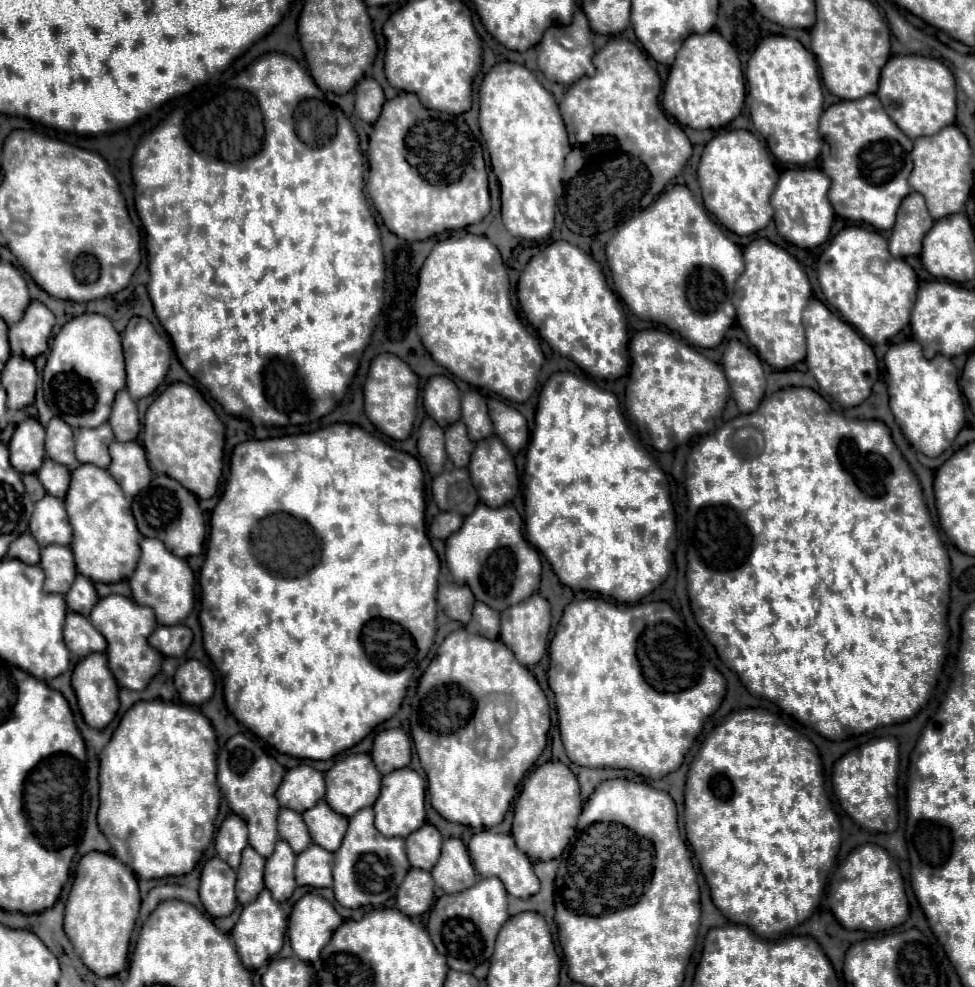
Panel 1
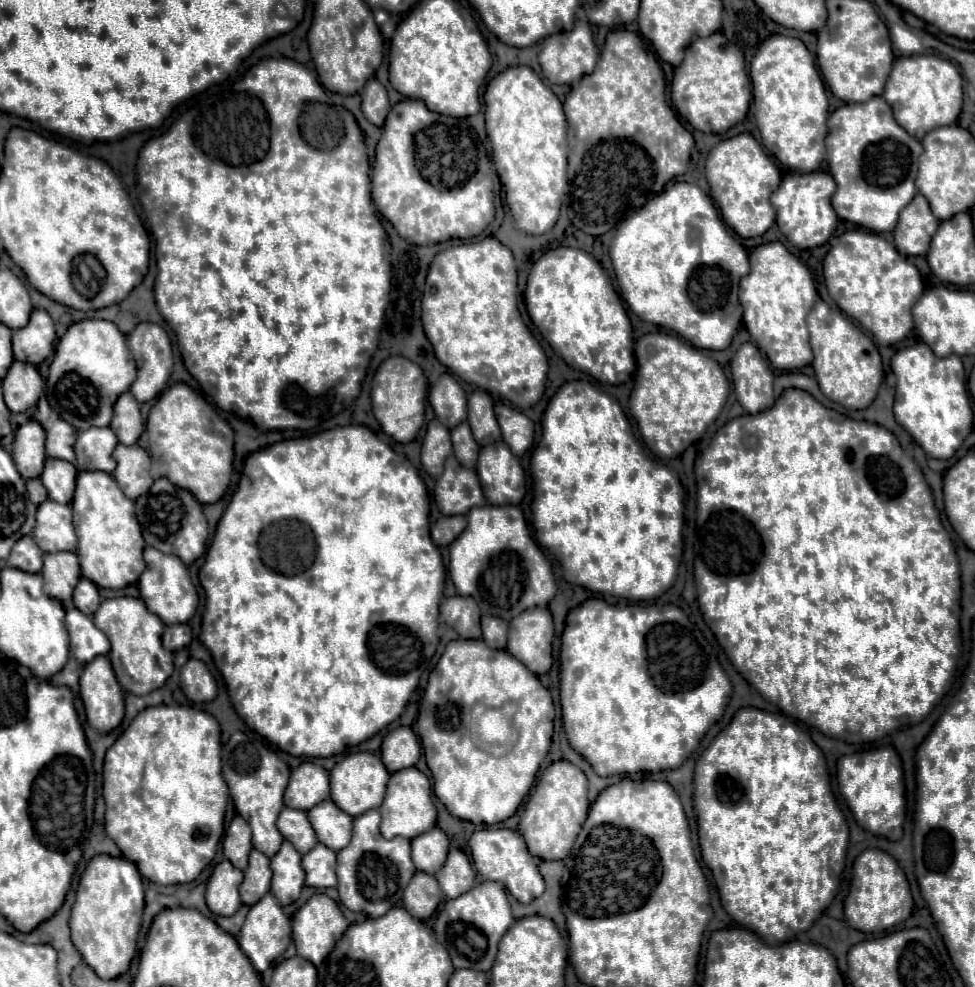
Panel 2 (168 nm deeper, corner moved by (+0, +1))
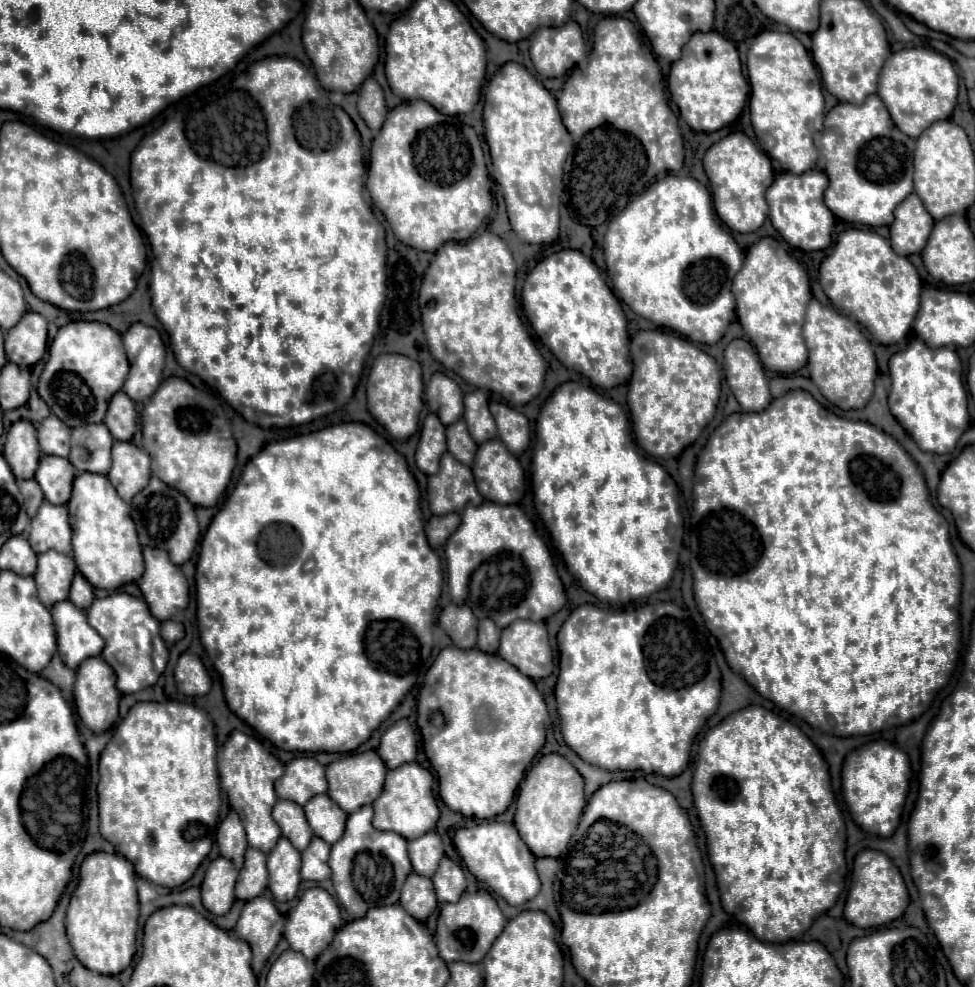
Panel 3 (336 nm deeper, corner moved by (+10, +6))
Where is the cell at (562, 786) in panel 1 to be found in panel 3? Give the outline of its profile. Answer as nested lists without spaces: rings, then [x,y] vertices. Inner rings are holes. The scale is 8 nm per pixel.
[[[547,754],[531,766],[519,786],[515,826],[523,842],[529,846],[529,850],[533,850],[535,856],[559,858],[565,852],[573,832],[577,830],[585,804],[587,800],[583,790],[583,778],[577,768],[559,754]]]

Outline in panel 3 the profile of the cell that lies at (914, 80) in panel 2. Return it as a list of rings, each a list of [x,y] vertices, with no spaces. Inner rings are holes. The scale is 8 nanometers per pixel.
[[[905,48],[891,54],[879,76],[879,98],[903,134],[919,138],[933,122],[947,120],[957,104],[959,78],[953,62],[933,48]]]

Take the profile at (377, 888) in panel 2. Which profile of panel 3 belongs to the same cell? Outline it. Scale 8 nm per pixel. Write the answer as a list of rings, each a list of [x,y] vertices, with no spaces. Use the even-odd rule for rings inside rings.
[[[363,806],[361,810],[349,814],[345,834],[333,844],[329,866],[333,870],[333,886],[341,906],[353,916],[363,918],[369,908],[397,904],[401,896],[401,886],[405,878],[413,872],[407,856],[407,840],[395,832],[375,830],[371,824],[373,808]]]

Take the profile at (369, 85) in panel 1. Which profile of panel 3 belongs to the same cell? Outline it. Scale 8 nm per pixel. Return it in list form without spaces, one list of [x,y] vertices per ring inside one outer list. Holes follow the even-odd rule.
[[[367,78],[359,90],[359,102],[357,102],[357,110],[361,114],[361,118],[365,120],[365,124],[371,128],[373,134],[377,134],[385,122],[387,116],[387,108],[385,108],[385,96],[381,86],[377,84],[377,80]]]

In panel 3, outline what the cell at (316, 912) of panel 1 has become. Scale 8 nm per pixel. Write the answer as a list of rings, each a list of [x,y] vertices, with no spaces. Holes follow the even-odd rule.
[[[309,888],[303,892],[303,896],[299,898],[299,904],[291,910],[287,918],[285,938],[293,950],[305,954],[305,958],[309,960],[315,960],[325,950],[325,946],[329,946],[329,942],[333,940],[333,934],[341,926],[343,926],[343,918],[333,896],[323,888]]]

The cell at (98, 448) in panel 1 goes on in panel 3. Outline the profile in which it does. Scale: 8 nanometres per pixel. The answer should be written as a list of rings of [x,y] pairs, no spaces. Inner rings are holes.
[[[105,424],[81,426],[71,434],[71,454],[69,462],[77,472],[97,472],[107,474],[111,466],[111,446],[113,436]]]

